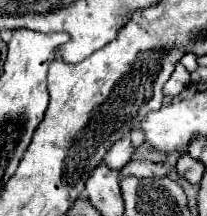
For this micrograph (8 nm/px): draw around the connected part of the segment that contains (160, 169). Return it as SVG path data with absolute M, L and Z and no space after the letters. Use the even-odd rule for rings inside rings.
M175 150L168 155L163 163L154 163L149 160L133 161L119 172L120 180L127 176L138 178L164 177L168 175L170 169L176 165L180 157L180 151Z

